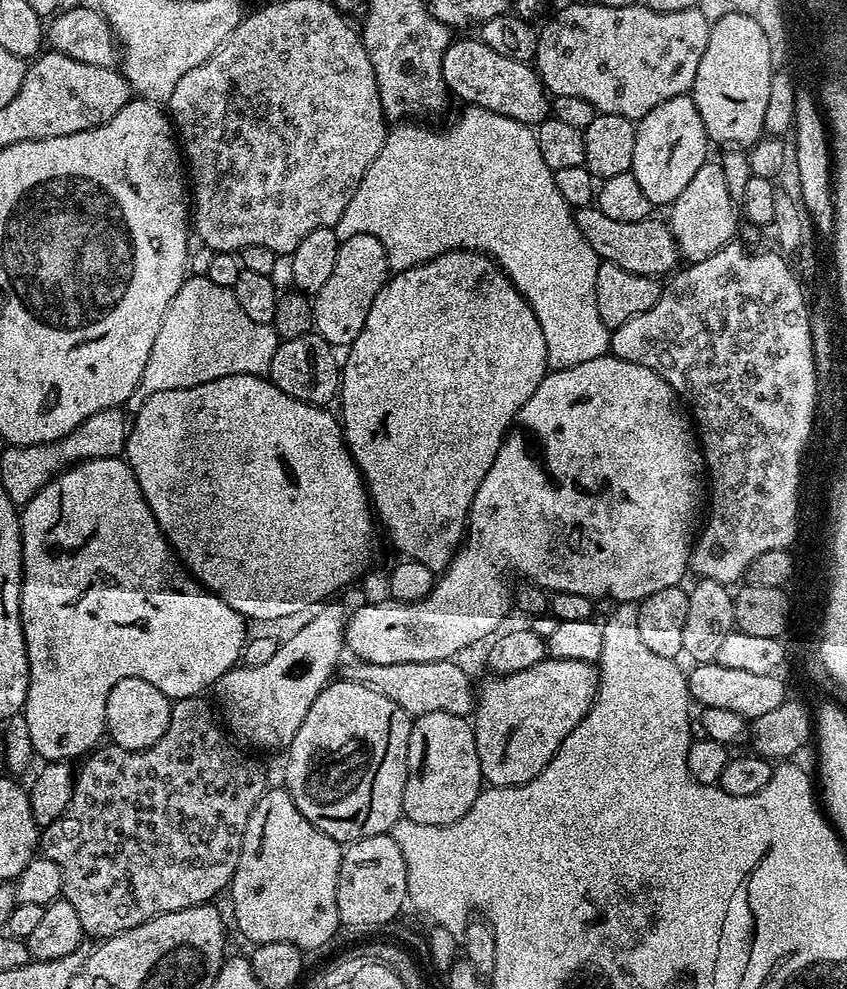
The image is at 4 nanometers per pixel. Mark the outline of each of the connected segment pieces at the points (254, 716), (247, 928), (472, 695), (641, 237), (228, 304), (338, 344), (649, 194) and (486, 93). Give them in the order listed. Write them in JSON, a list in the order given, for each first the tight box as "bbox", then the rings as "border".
[{"bbox":[214,602,349,750],"border":[[[336,602],[317,607],[316,616],[310,617],[288,641],[285,639],[274,658],[266,662],[266,666],[237,666],[222,674],[220,681],[214,685],[215,691],[220,691],[220,704],[224,707],[223,723],[237,741],[245,740],[256,748],[280,750],[287,749],[294,742],[294,734],[298,734],[298,726],[302,726],[310,706],[314,706],[314,698],[318,698],[318,694],[322,694],[322,690],[337,675],[338,665],[341,663],[340,655],[345,655],[346,652],[344,625],[348,623],[349,613],[344,612],[342,605],[332,603]]]},{"bbox":[230,787,342,950],"border":[[[269,787],[250,814],[238,866],[230,885],[232,916],[236,919],[237,930],[252,940],[253,945],[290,942],[298,949],[309,950],[330,943],[332,935],[342,928],[336,901],[341,855],[341,845],[314,827],[302,810],[294,806],[290,794],[283,787]]]},{"bbox":[338,659,477,718],"border":[[[455,659],[450,660],[439,660],[438,662],[394,662],[390,666],[382,666],[381,664],[366,664],[363,662],[351,662],[352,664],[345,663],[343,667],[339,669],[338,676],[342,680],[353,680],[358,682],[362,686],[370,686],[370,690],[378,690],[378,694],[383,694],[384,697],[390,698],[390,702],[398,702],[398,706],[402,706],[402,710],[406,710],[409,716],[415,718],[422,714],[434,714],[435,712],[441,712],[442,714],[454,714],[455,716],[462,716],[465,718],[473,715],[476,706],[477,693],[474,691],[474,684],[472,688],[472,680],[464,673],[464,668]]]},{"bbox":[574,206,681,278],"border":[[[595,206],[577,208],[574,215],[578,230],[582,230],[582,238],[590,242],[590,250],[594,250],[594,254],[600,257],[603,263],[622,266],[622,270],[630,270],[634,274],[664,278],[677,267],[676,260],[681,259],[672,232],[663,219],[614,222],[614,218],[606,218],[606,214],[602,214],[602,210]]]},{"bbox":[127,274,280,414],"border":[[[204,274],[189,275],[178,294],[174,294],[166,318],[162,318],[146,370],[142,370],[140,384],[127,402],[127,411],[135,414],[146,398],[162,390],[202,386],[202,382],[214,382],[230,374],[267,373],[270,358],[274,358],[274,350],[280,342],[271,324],[250,322],[230,288],[214,286]]]},{"bbox":[312,234,390,350],"border":[[[354,234],[354,238],[346,238],[340,241],[338,258],[334,258],[334,270],[322,286],[312,297],[312,326],[315,332],[320,335],[333,349],[344,350],[349,344],[362,334],[362,326],[366,326],[366,314],[370,314],[370,305],[374,298],[378,298],[378,290],[390,279],[390,269],[386,250],[382,250],[382,242],[374,238],[374,234]]]},{"bbox":[631,95,710,206],"border":[[[691,95],[675,96],[654,106],[654,110],[650,110],[650,114],[646,114],[636,124],[634,162],[631,172],[634,178],[638,178],[638,186],[642,186],[642,191],[646,193],[646,198],[653,206],[660,206],[660,204],[671,206],[678,198],[678,194],[686,190],[690,178],[694,178],[694,174],[698,174],[698,170],[709,159],[708,147],[710,141],[702,118],[698,114],[698,106],[692,101]]]},{"bbox":[442,38,550,126],"border":[[[479,38],[453,39],[446,54],[442,54],[442,78],[449,93],[455,99],[457,96],[458,99],[465,100],[465,105],[485,108],[529,126],[539,126],[543,120],[549,119],[550,93],[541,82],[535,67],[531,63],[514,62],[514,58],[497,54]]]}]

